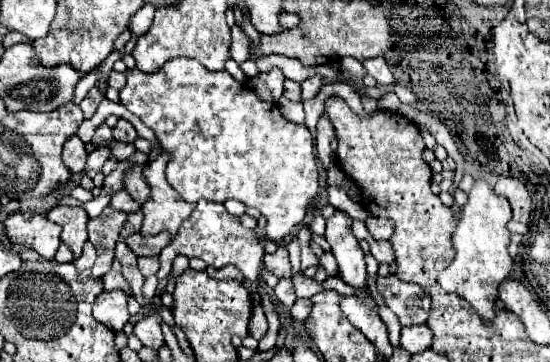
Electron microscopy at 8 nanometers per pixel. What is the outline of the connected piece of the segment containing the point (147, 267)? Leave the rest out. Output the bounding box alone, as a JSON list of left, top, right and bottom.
[138,255,160,277]

